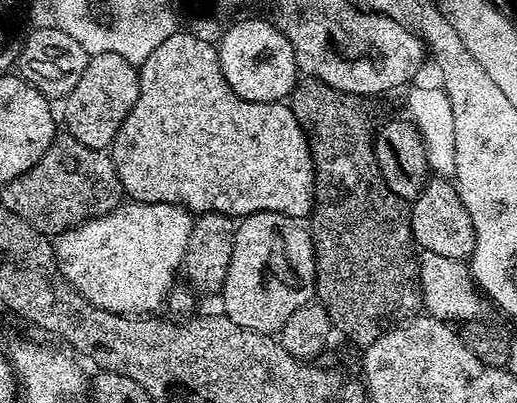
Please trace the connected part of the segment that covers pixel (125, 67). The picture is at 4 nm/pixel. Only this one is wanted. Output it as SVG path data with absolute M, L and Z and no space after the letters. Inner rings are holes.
M119 54L90 56L87 70L83 70L75 90L64 97L64 131L83 142L83 146L108 149L117 136L119 126L123 126L127 114L131 114L131 106L135 106L138 98L139 72L134 64L127 62L127 58L119 58Z

